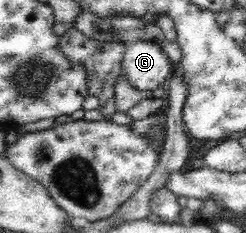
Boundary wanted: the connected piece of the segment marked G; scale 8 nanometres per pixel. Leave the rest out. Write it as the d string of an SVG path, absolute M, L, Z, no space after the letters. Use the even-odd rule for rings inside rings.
M137 41L125 44L121 60L121 71L132 87L150 91L166 84L173 64L159 43Z

